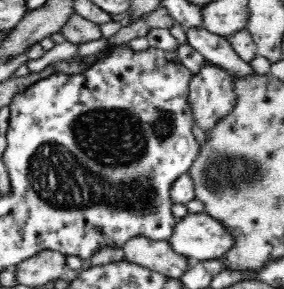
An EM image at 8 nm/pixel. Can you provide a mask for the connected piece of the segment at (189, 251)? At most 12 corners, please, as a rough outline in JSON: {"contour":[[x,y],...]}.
{"contour":[[206,212],[177,220],[169,246],[188,261],[220,259],[235,237]]}

